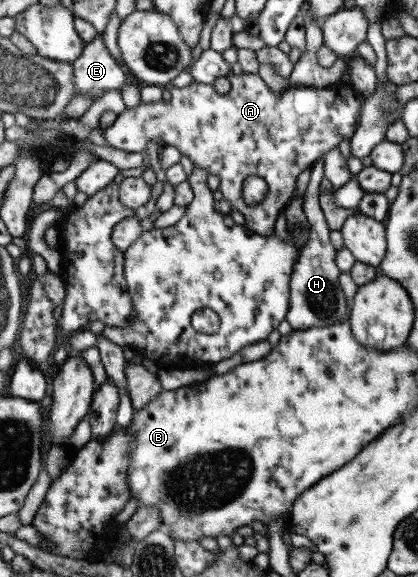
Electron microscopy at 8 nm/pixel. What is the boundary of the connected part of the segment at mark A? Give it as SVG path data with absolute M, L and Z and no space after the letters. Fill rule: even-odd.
M229 73L230 91L221 95L215 86L193 83L184 88L173 88L170 103L142 102L135 108L125 108L114 123L105 129L106 141L111 147L125 152L145 151L149 140L158 140L165 145L175 146L181 154L187 156L194 165L208 170L220 177L219 190L223 198L230 203L231 210L237 210L245 218L245 224L261 235L273 232L273 222L289 202L291 192L295 188L295 178L299 172L313 164L320 155L338 146L343 139L349 140L356 129L360 106L363 98L353 89L352 85L338 81L333 86L317 88L313 86L287 86L279 94L273 94L261 80L259 73ZM249 176L263 178L267 185L264 199L256 205L245 204L243 200L243 182Z

